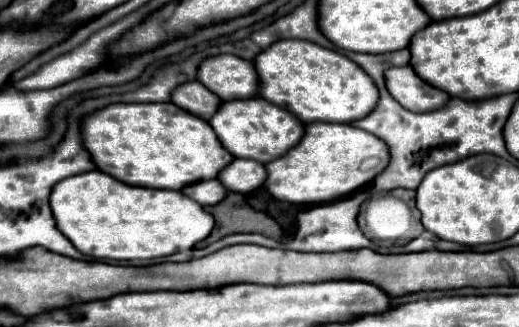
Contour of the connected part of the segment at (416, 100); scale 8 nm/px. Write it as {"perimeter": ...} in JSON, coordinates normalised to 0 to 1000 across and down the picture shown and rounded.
{"perimeter":[[[788,199],[750,205],[742,217],[742,260],[750,291],[773,327],[796,346],[834,339],[857,321],[857,309],[865,309],[865,291],[857,278],[823,260],[815,242],[800,229],[800,217]]]}

